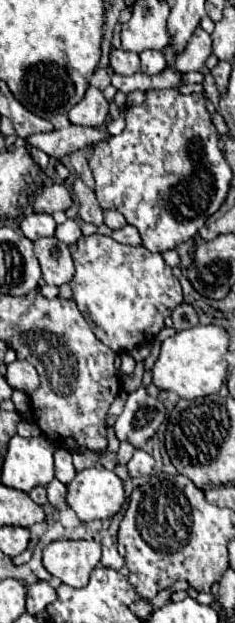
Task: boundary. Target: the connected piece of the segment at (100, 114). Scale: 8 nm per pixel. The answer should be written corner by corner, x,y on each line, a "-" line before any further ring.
89,87
85,97
69,111
69,121
73,125
101,127
109,115
109,101
103,97
101,89

